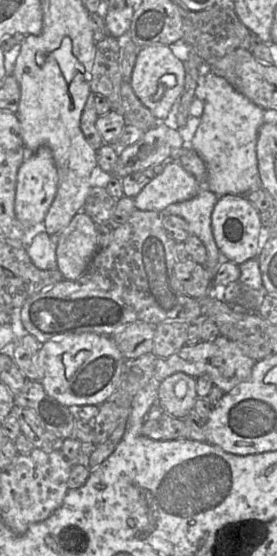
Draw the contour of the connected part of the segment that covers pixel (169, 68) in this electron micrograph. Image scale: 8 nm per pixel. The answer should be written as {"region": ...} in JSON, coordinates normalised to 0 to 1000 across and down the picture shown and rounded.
{"region":[[[552,79],[502,88],[473,131],[469,151],[487,171],[567,216],[596,216],[668,151],[668,117],[606,81]]]}

